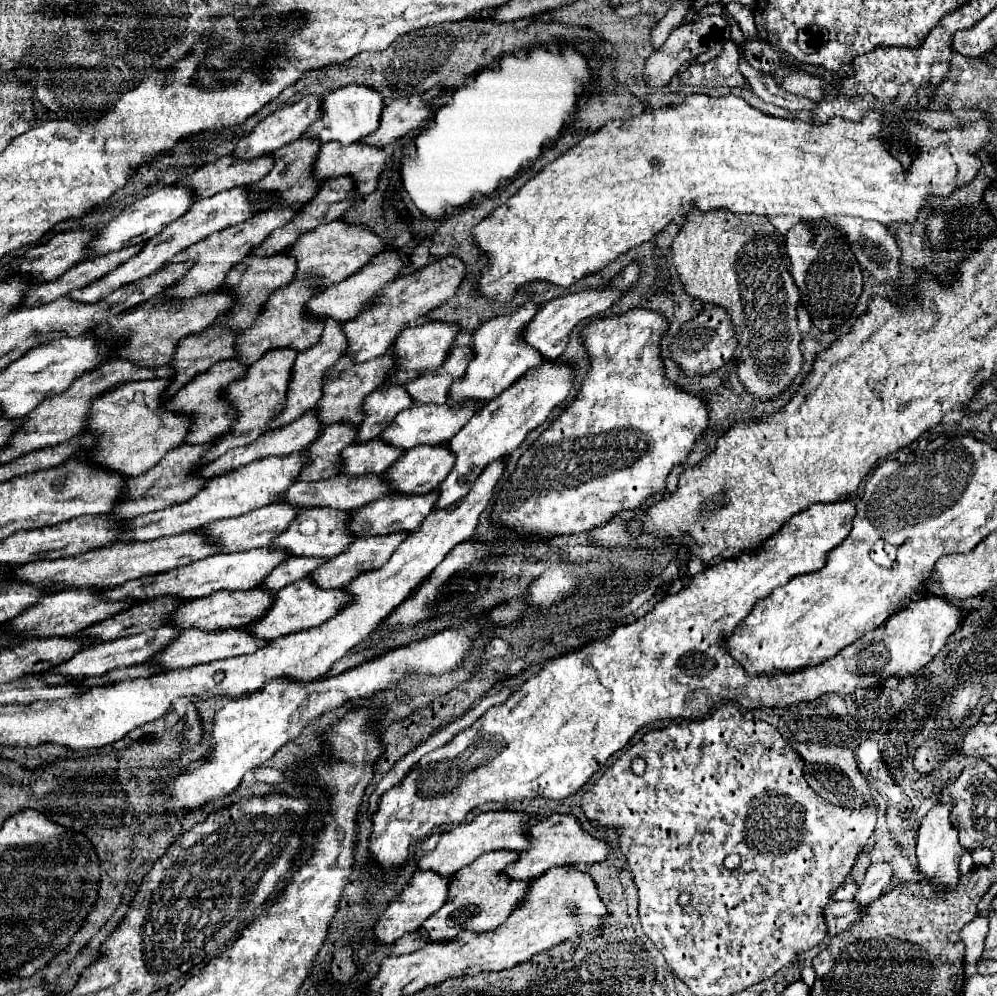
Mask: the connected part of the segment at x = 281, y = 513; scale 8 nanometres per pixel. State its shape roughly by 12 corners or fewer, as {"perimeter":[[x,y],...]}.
{"perimeter":[[286,502],[198,528],[234,554],[268,546],[296,518]]}

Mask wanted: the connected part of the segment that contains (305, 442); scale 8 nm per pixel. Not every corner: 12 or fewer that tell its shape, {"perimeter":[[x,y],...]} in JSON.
{"perimeter":[[306,412],[270,430],[254,444],[232,448],[200,468],[202,478],[222,476],[254,460],[308,448],[322,424]]}

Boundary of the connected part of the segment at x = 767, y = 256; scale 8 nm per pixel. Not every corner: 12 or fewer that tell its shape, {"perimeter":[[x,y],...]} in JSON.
{"perimeter":[[692,210],[672,242],[722,306],[762,402],[804,366],[800,292],[766,216]]}

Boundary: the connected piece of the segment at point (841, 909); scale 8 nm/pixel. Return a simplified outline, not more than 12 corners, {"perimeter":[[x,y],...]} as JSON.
{"perimeter":[[856,902],[826,906],[828,934],[850,928],[864,912]]}

